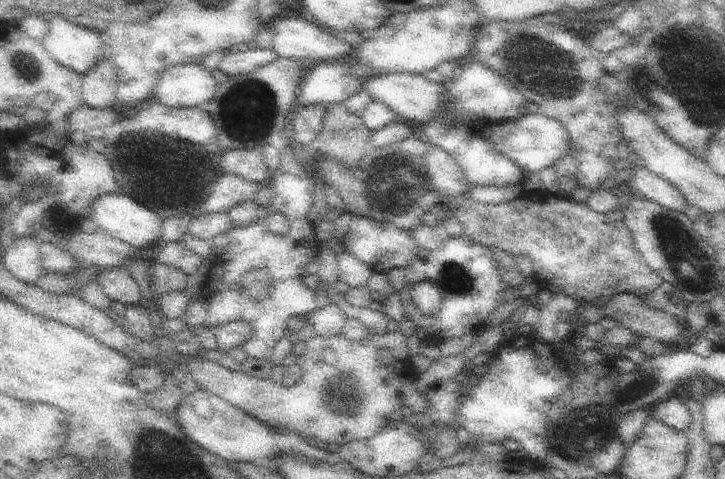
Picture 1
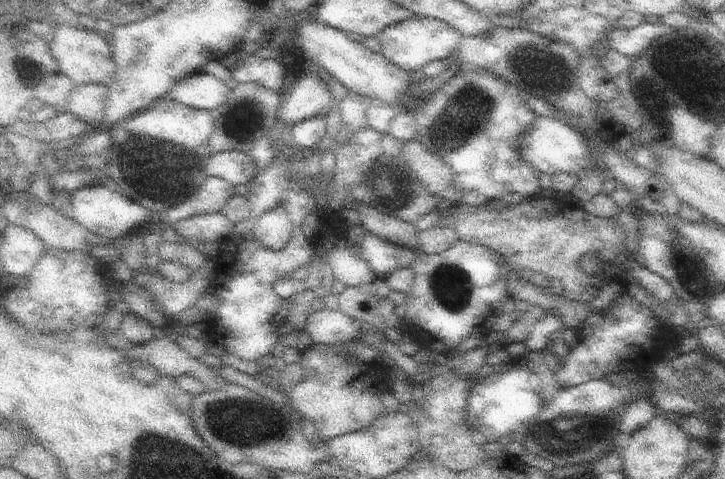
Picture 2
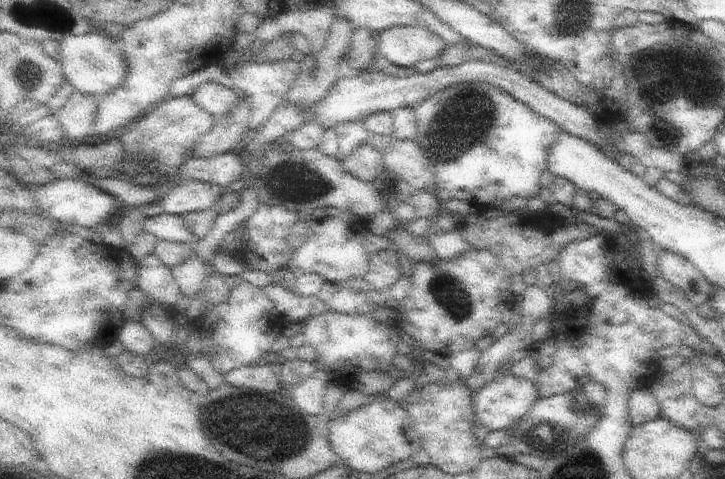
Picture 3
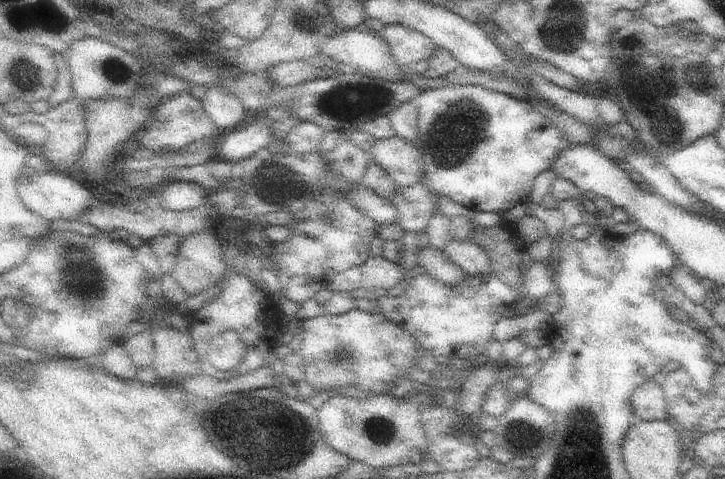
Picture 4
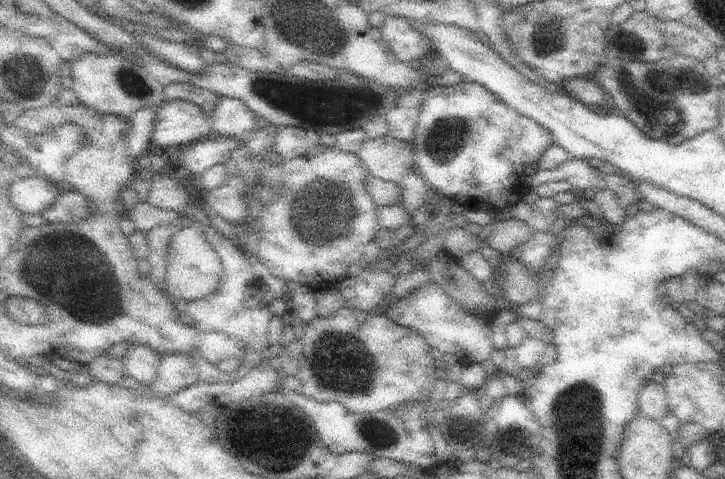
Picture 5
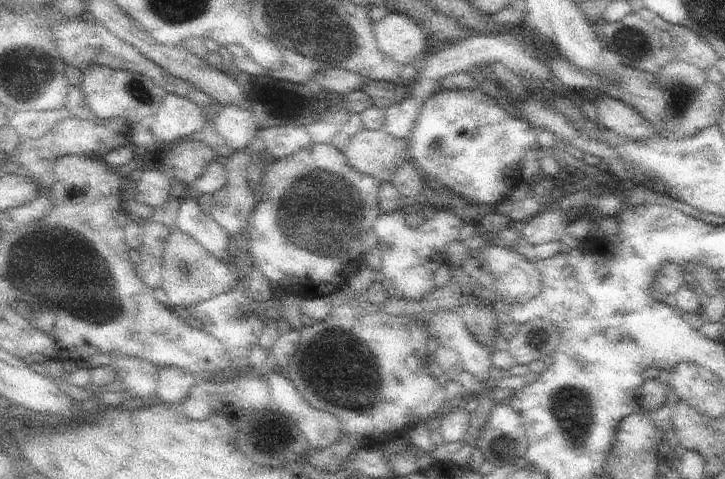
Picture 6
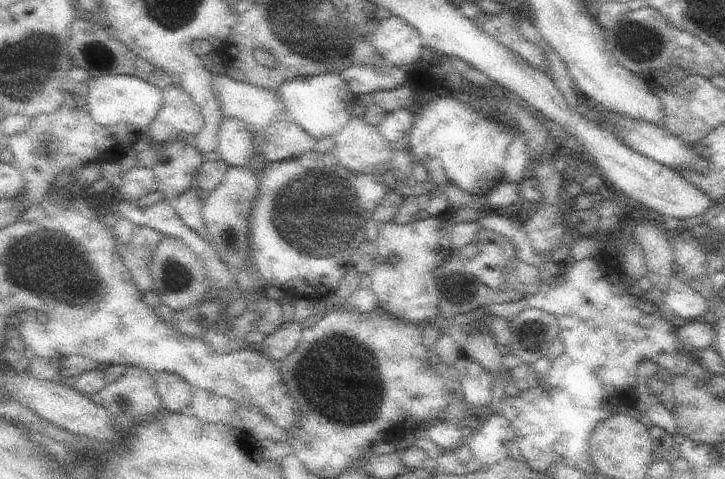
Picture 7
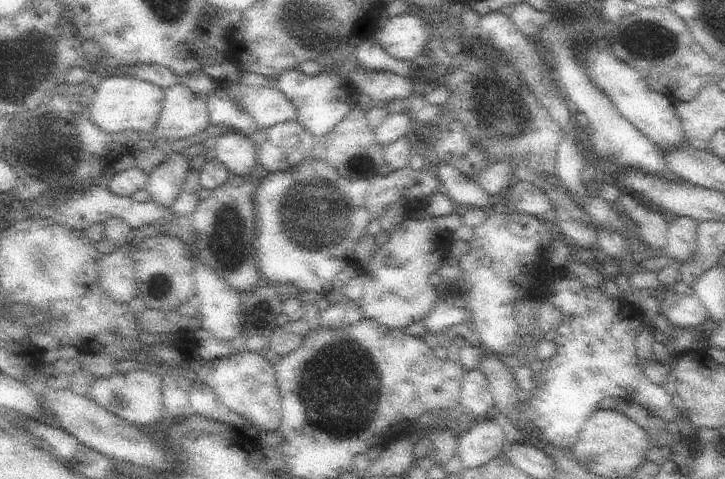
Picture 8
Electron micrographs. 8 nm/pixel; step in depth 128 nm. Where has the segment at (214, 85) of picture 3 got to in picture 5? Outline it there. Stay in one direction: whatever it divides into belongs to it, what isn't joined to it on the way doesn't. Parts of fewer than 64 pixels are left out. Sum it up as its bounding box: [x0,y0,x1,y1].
[210,97,257,138]

